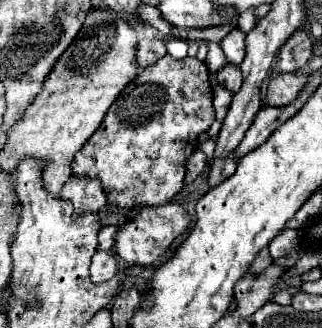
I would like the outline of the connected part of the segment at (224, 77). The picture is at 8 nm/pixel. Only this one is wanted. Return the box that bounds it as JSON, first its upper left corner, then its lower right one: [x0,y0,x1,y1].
[215,64,243,92]

